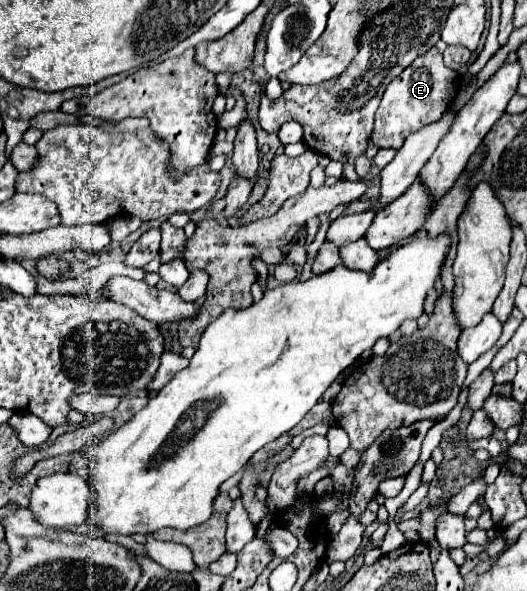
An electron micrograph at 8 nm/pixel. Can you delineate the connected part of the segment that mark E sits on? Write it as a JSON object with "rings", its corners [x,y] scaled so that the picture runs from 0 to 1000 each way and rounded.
{"rings":[[[829,80],[814,83],[806,93],[795,93],[757,130],[750,130],[719,174],[719,184],[712,191],[712,218],[704,228],[704,239],[715,249],[746,249],[757,252],[761,242],[799,215],[825,208],[844,191],[848,178],[863,168],[871,154],[871,124],[844,113],[841,93]]]}

